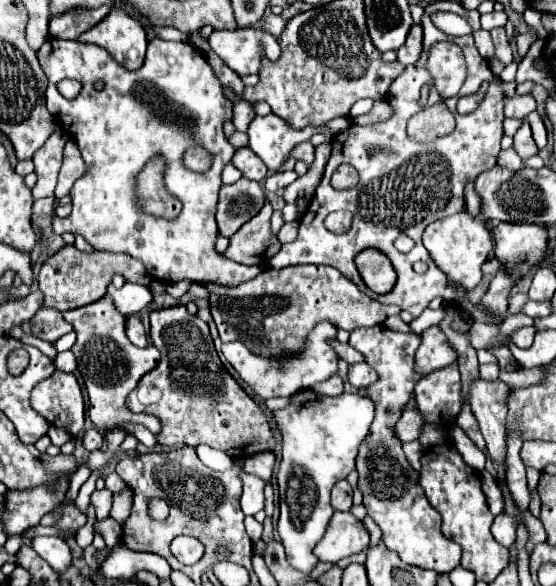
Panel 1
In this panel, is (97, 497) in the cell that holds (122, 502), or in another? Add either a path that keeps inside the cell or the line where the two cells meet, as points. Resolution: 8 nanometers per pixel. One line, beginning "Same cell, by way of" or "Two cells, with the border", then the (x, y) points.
Two cells, with the border (110, 516), (110, 512), (113, 506), (114, 494)

